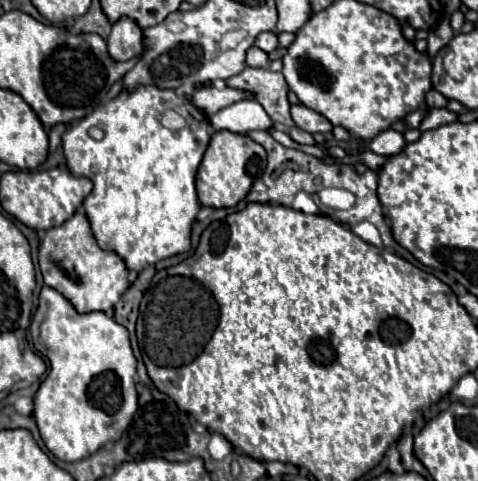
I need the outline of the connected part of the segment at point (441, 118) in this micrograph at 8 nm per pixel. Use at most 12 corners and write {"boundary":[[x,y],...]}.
{"boundary":[[445,108],[427,110],[419,130],[431,130],[458,120],[458,113]]}

